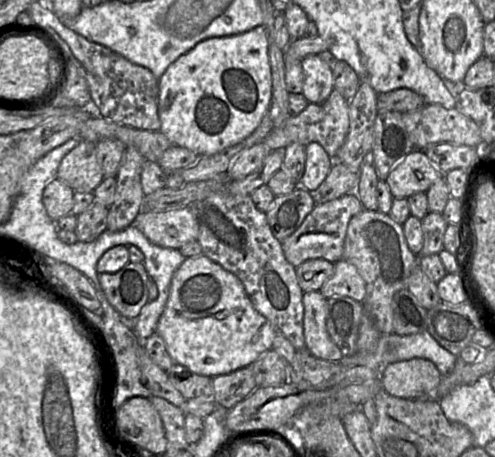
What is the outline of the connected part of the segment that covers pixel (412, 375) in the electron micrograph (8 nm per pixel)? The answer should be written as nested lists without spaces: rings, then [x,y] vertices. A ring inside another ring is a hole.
[[[412,358],[389,364],[381,373],[382,388],[390,395],[416,399],[431,393],[440,383],[435,364],[423,358]]]

